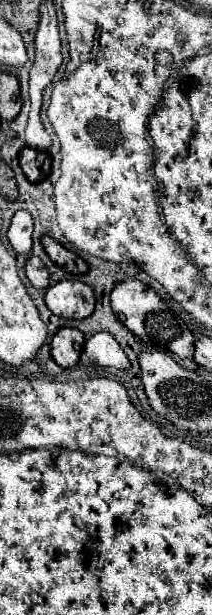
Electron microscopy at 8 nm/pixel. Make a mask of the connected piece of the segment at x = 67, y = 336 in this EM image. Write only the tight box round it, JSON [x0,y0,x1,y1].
[51,327,85,367]

